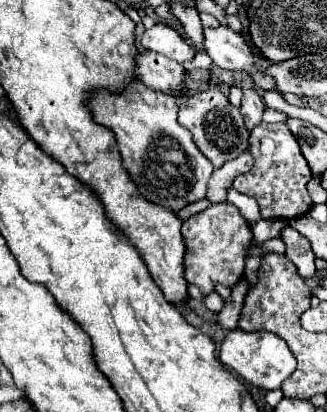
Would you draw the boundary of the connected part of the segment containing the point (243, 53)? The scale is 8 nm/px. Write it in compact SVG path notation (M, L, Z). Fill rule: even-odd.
M218 27L218 29L204 29L204 45L206 53L212 57L212 61L228 71L244 71L252 77L256 87L262 91L274 89L276 81L260 67L260 53L254 51L254 47L244 41L244 35L234 33L230 27Z

